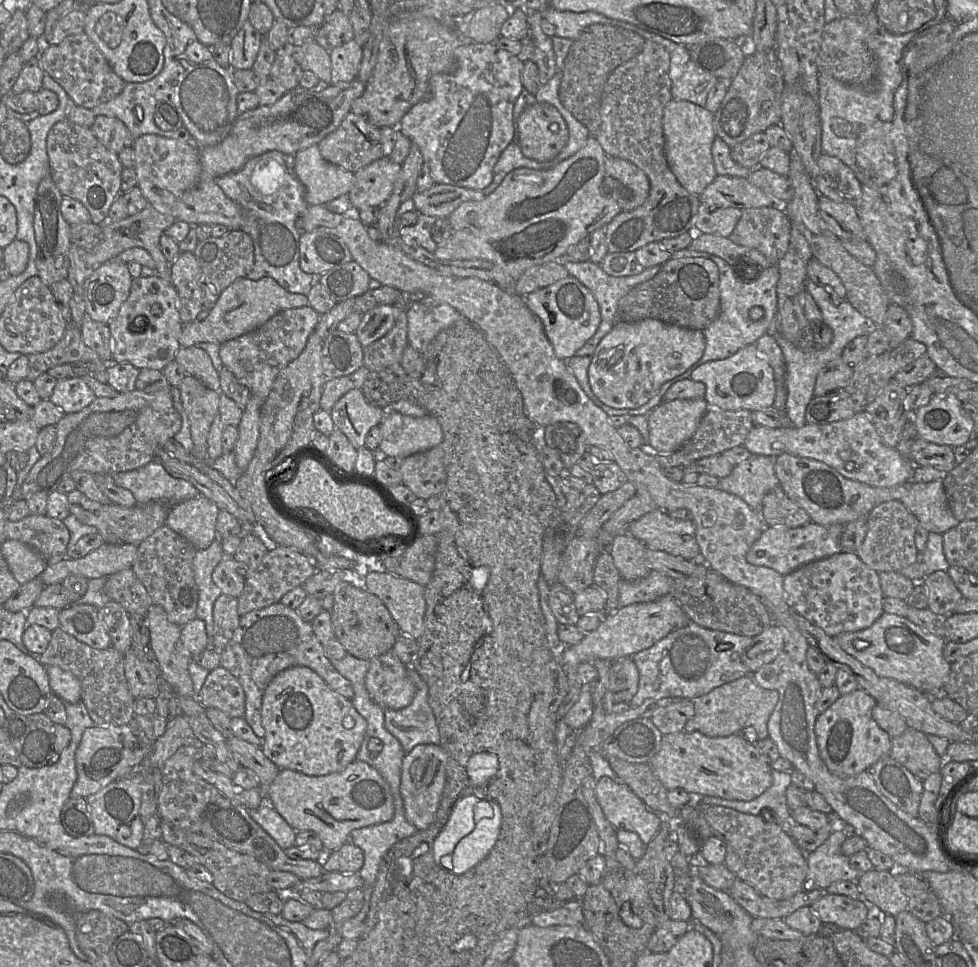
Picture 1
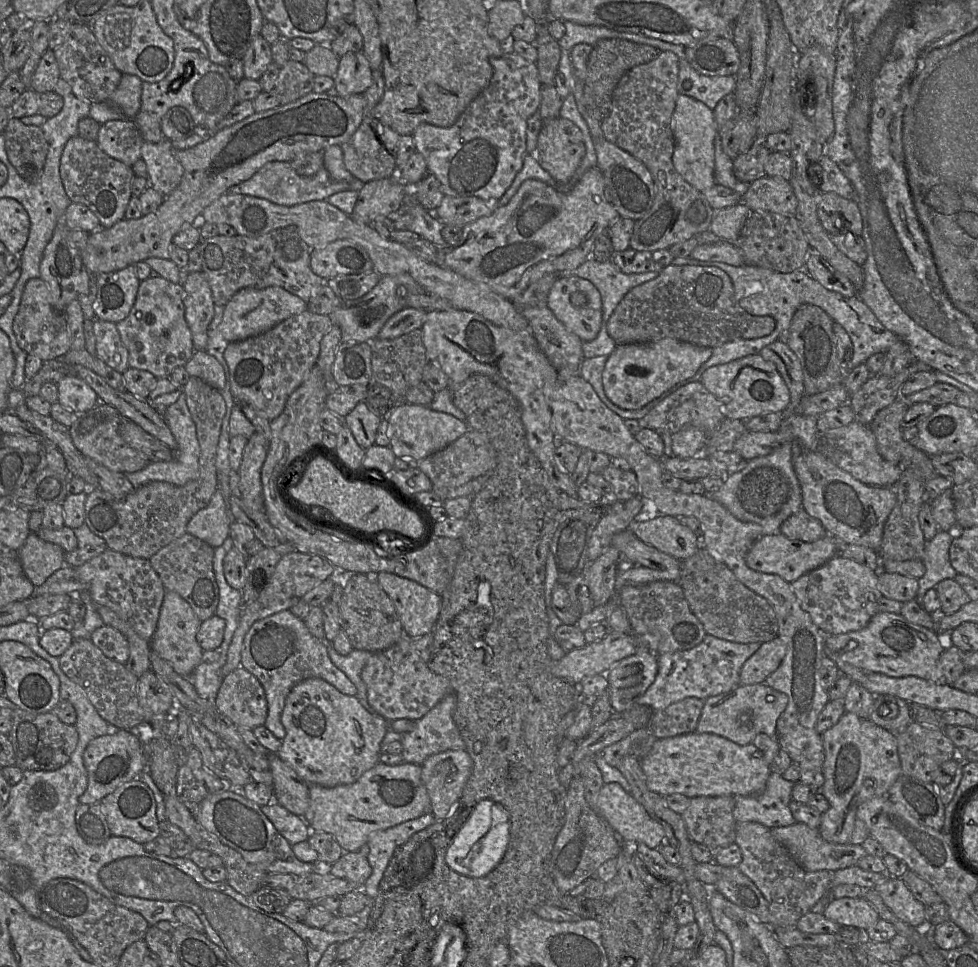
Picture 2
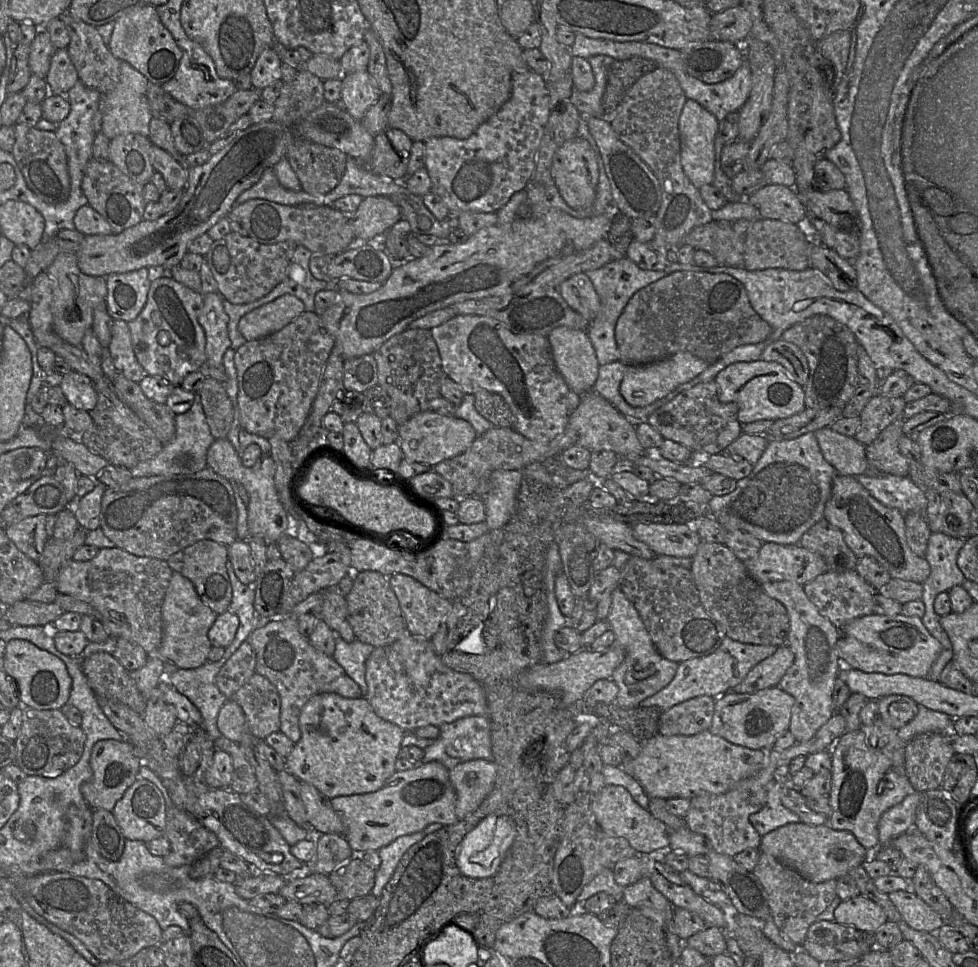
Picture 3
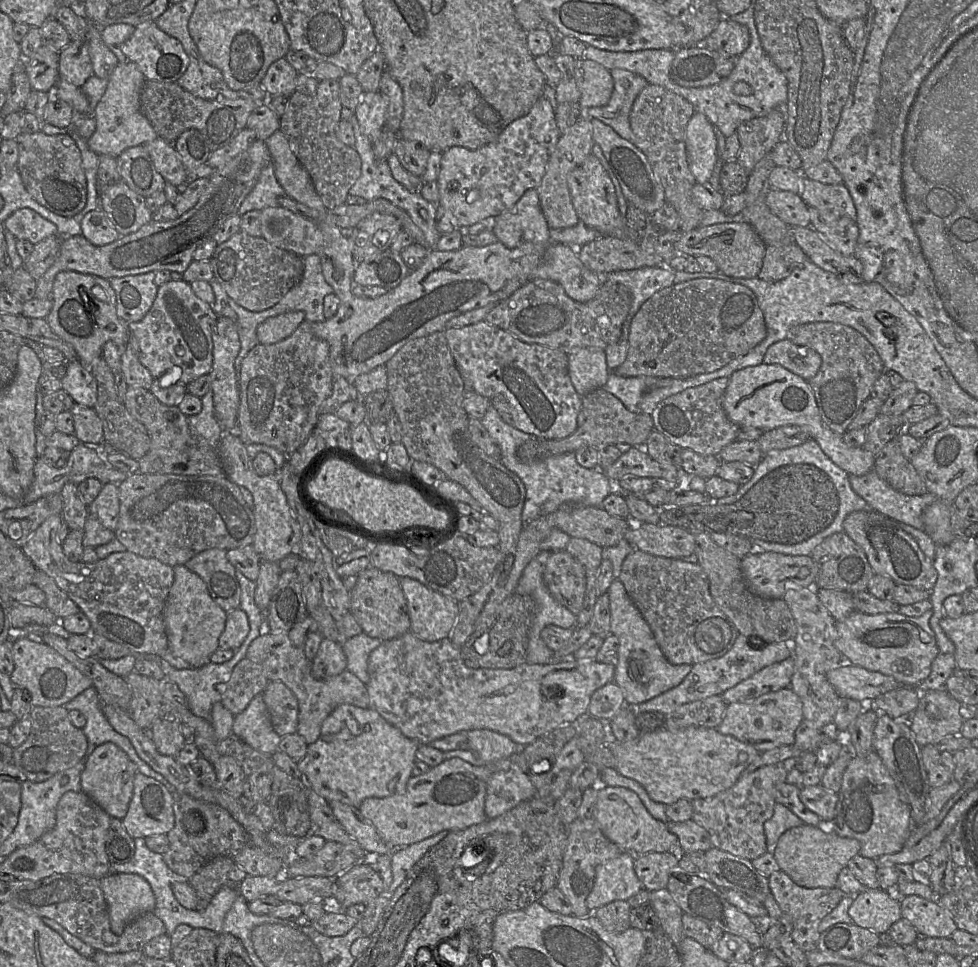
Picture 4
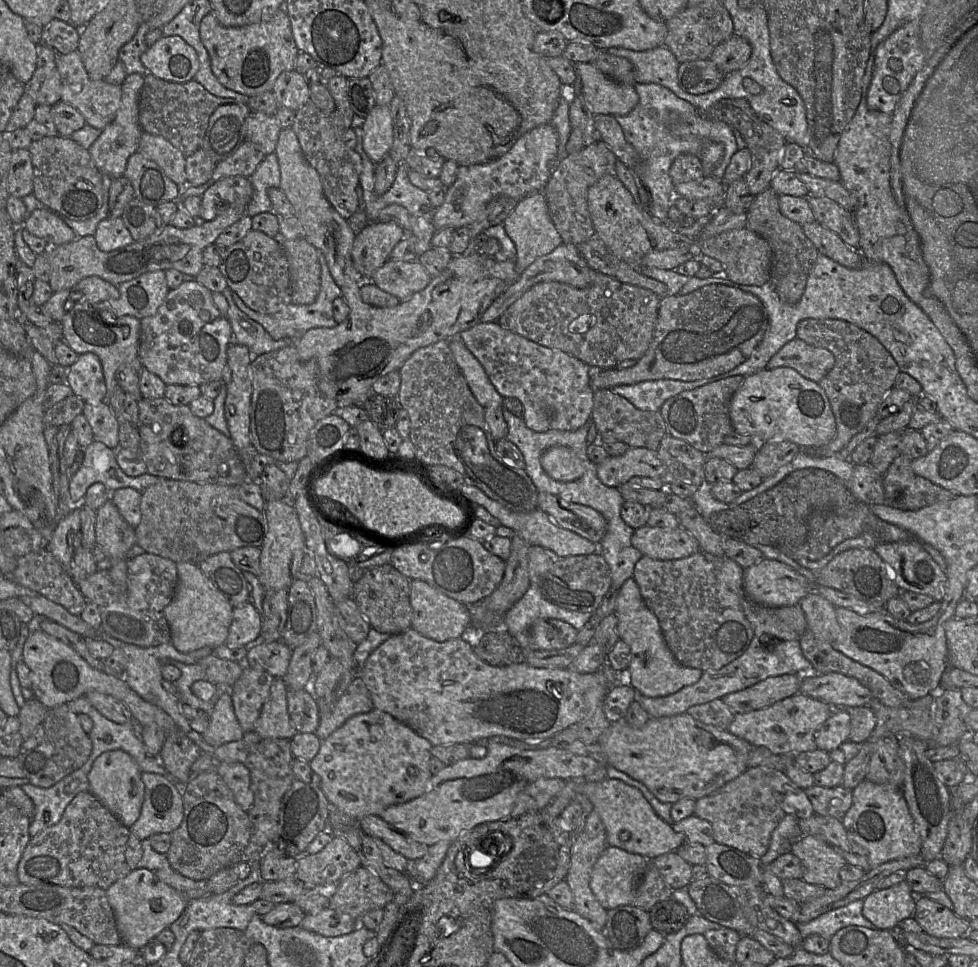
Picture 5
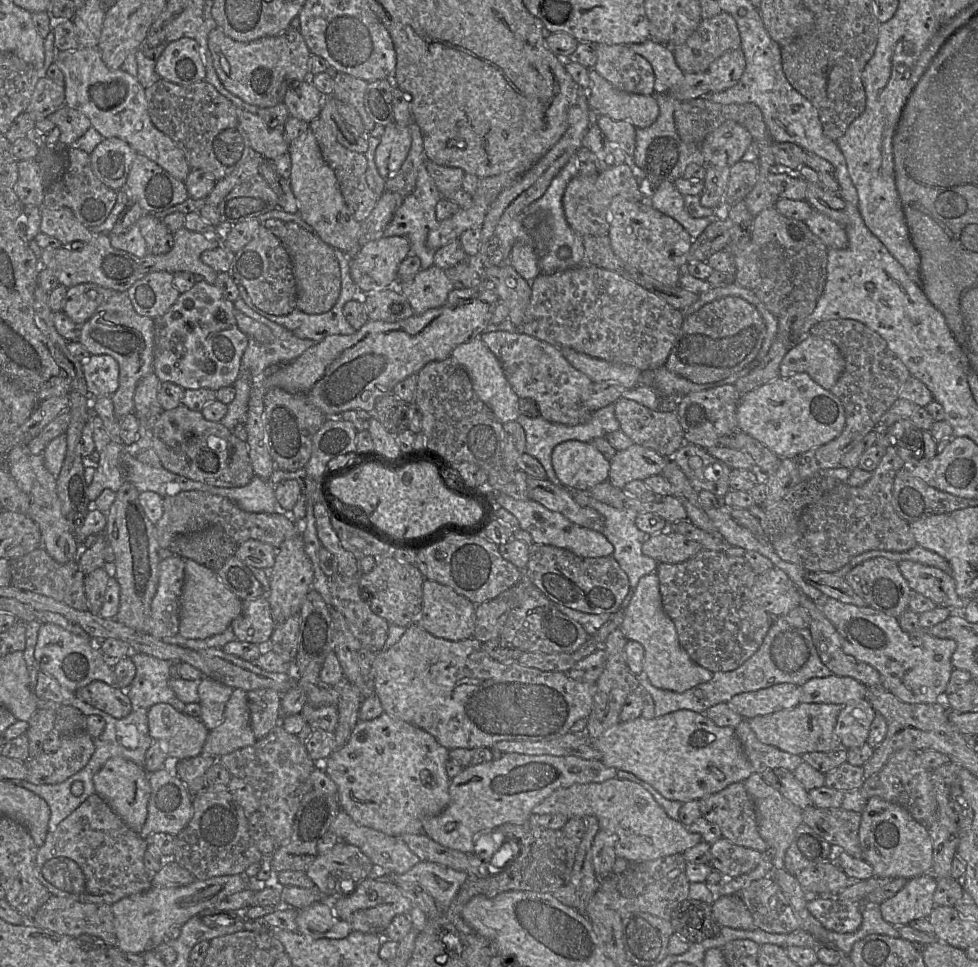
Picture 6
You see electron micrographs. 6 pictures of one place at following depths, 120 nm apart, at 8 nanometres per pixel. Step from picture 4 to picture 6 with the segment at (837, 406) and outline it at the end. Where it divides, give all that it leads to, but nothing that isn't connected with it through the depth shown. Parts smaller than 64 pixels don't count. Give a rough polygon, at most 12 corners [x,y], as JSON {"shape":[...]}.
{"shape":[[821,321],[845,369],[830,392],[846,422],[795,458],[802,481],[840,466],[911,375],[859,321]]}

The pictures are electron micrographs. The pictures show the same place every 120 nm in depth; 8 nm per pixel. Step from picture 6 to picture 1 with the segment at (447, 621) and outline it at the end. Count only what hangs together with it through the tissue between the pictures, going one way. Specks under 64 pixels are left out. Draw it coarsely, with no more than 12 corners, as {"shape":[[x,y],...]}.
{"shape":[[358,562],[363,586],[388,608],[402,634],[424,631],[425,587]]}

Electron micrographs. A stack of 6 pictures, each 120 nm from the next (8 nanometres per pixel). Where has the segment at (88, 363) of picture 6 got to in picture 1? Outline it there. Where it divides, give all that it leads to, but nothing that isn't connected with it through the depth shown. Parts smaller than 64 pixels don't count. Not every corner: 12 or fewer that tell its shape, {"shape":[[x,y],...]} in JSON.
{"shape":[[83,378],[57,380],[49,399],[65,414],[96,396]]}

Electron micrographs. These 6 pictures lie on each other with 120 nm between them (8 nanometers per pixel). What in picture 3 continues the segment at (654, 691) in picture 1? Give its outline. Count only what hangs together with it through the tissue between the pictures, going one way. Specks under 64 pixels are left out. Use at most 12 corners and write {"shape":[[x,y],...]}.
{"shape":[[726,636],[640,702],[665,711],[732,691],[777,646]]}

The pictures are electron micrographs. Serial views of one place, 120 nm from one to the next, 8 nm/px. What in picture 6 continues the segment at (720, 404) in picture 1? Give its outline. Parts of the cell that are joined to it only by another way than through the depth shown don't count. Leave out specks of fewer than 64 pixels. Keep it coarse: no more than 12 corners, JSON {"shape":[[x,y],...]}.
{"shape":[[807,373],[742,397],[738,430],[780,458],[838,437],[842,402]]}

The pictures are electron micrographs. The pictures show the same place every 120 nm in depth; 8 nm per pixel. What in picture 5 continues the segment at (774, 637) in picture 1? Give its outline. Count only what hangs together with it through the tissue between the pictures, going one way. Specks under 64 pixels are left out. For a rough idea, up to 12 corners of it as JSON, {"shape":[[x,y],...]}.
{"shape":[[801,675],[768,677],[721,698],[735,714],[800,692]]}

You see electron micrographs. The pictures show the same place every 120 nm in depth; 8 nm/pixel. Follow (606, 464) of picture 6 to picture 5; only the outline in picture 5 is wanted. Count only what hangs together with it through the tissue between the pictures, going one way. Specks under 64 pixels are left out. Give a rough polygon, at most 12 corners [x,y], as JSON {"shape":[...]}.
{"shape":[[555,446],[541,457],[554,480],[571,482],[585,463],[571,448]]}

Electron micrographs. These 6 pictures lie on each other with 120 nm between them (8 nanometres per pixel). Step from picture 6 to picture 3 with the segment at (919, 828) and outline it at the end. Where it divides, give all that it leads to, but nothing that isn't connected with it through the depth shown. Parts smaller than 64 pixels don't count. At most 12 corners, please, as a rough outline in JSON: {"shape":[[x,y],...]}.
{"shape":[[846,731],[829,751],[827,824],[867,850],[914,791],[906,772]]}

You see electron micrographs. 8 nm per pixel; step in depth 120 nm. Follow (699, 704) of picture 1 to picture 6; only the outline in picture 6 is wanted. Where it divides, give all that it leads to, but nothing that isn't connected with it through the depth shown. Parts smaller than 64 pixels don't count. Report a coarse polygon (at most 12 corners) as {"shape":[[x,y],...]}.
{"shape":[[800,703],[747,719],[790,754],[838,749],[843,706]]}

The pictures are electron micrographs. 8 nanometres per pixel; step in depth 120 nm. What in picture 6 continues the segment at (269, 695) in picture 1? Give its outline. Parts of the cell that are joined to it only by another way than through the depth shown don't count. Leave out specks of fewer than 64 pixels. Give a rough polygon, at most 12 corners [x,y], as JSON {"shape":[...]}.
{"shape":[[382,713],[320,766],[356,824],[423,834],[449,750]]}

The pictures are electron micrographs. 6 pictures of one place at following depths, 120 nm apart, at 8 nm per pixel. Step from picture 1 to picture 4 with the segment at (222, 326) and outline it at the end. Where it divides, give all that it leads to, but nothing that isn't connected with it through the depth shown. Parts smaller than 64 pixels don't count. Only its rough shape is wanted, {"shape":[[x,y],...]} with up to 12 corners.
{"shape":[[302,311],[266,319],[256,330],[259,343],[288,338],[304,320]]}

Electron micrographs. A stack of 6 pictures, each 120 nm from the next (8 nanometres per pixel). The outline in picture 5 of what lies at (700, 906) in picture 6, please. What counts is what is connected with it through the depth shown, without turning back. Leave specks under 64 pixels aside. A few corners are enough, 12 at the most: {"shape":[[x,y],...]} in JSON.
{"shape":[[673,899],[656,903],[648,914],[653,929],[679,931],[690,917]]}

